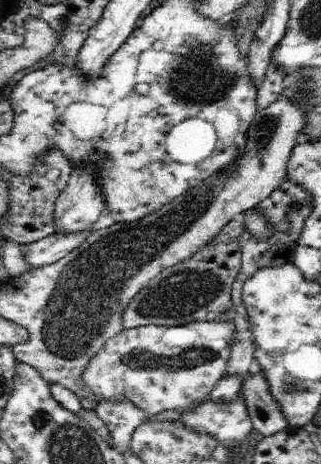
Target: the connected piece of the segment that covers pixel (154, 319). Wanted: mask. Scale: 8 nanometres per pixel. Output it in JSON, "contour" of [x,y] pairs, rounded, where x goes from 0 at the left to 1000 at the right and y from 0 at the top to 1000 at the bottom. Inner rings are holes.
{"contour":[[[757,461],[732,463],[673,511],[592,558],[511,578],[402,651],[377,690],[383,707],[408,709],[461,698],[548,705],[626,692],[726,692],[735,677],[720,621],[754,569],[754,534],[741,526],[741,513],[760,496]]]}

